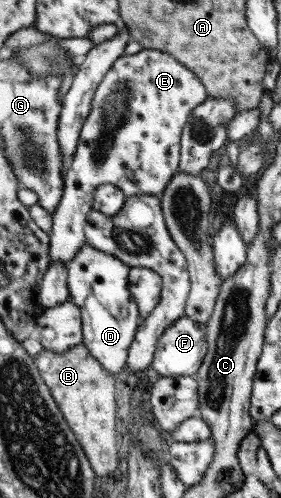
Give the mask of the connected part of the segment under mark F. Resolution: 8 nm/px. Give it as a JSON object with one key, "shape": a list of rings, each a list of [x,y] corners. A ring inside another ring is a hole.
{"shape":[[[182,315],[157,340],[153,369],[163,377],[194,376],[207,354],[206,324]]]}

